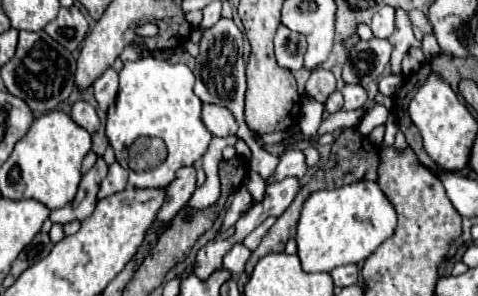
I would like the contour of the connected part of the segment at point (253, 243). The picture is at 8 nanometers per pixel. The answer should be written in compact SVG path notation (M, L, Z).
M275 217L265 219L265 221L263 221L263 223L253 231L253 233L249 233L249 235L243 239L243 245L245 245L247 249L251 249L251 251L253 251L253 249L259 245L259 241L263 239L263 235L271 229L271 225L273 225L273 223L275 223Z

